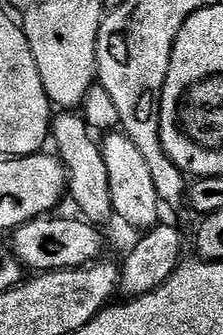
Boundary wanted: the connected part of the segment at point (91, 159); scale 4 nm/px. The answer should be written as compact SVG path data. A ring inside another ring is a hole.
M66 110L53 117L50 125L49 139L52 141L53 151L59 160L62 161L68 173L68 196L74 199L74 204L78 207L77 215L89 224L103 226L114 216L112 206L112 190L110 189L110 179L108 170L104 166L102 149L99 141L92 135L91 129L86 127L86 121L81 115L73 111Z

